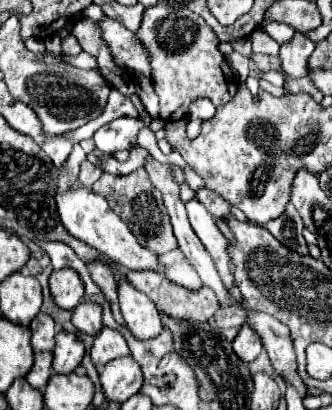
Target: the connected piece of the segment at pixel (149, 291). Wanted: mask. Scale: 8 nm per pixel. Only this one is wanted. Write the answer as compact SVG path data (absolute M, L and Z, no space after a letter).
M124 271L124 277L140 291L144 291L158 307L160 313L174 317L174 319L182 319L182 321L208 321L220 307L216 295L212 293L212 289L204 287L198 293L190 293L184 287L178 287L174 283L170 283L164 275L160 273L152 273L152 271Z

